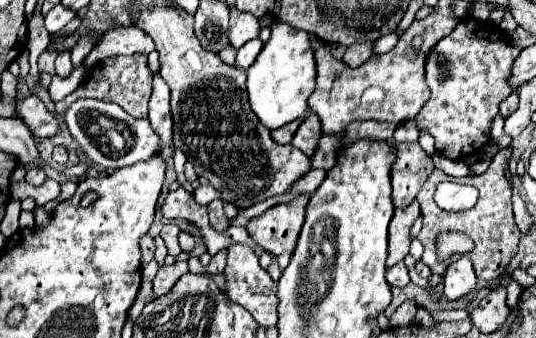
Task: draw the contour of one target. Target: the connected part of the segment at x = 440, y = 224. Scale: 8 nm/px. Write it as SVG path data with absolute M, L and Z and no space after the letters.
M510 146L502 148L494 156L494 160L490 162L490 166L488 166L488 170L484 174L462 178L464 184L476 186L480 190L480 198L478 198L476 206L470 208L470 210L464 210L464 212L446 212L442 208L438 208L438 204L434 202L436 186L440 182L448 180L448 174L444 174L442 170L434 170L430 174L430 178L426 180L426 184L422 186L422 190L418 192L416 198L418 198L420 206L422 206L422 218L424 218L424 226L422 226L420 234L418 234L418 240L424 244L422 262L426 266L430 266L430 270L434 274L444 275L448 264L459 258L459 256L455 255L444 262L440 262L436 258L436 242L438 242L438 236L442 232L464 232L464 234L468 234L474 240L474 250L468 256L472 258L476 276L480 280L496 278L504 270L504 266L510 262L510 258L516 254L520 230L518 230L518 226L514 222L514 214L512 214L512 188L510 188L510 182L508 182L508 178L504 174L504 170L508 166L508 160L512 160L512 148Z

